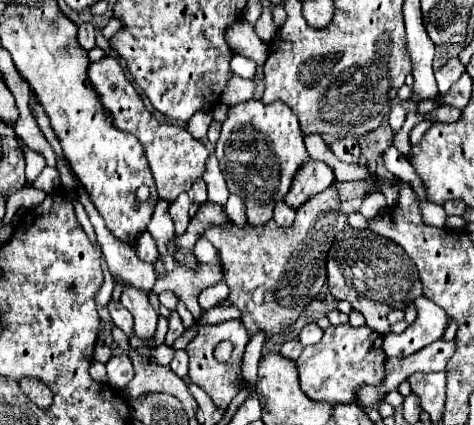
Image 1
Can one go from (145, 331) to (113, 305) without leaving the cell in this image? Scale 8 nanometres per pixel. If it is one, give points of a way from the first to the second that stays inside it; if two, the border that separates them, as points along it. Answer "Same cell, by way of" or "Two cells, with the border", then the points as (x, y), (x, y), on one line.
Two cells, with the border (119, 300), (122, 303), (122, 306), (124, 306), (124, 308), (126, 308), (126, 310), (130, 312), (131, 317), (133, 318), (133, 334)

